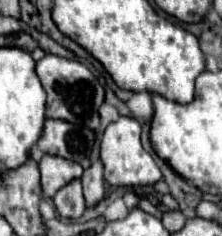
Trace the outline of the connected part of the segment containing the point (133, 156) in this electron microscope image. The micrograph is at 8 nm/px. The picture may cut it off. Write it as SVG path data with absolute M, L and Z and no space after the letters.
M120 117L118 121L110 123L104 129L104 135L100 141L100 159L104 163L104 179L110 185L114 185L114 187L144 187L144 185L154 185L162 177L152 155L148 151L144 151L142 143L140 143L140 133L142 133L142 127L132 117Z

